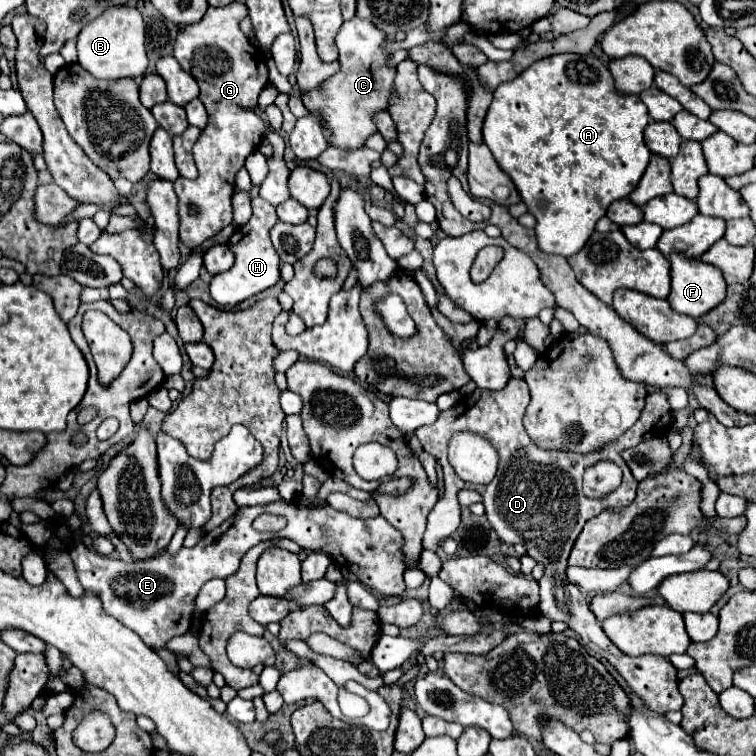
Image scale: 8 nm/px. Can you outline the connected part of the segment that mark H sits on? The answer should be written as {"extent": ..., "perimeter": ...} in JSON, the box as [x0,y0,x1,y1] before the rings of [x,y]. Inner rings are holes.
{"extent":[210,197,280,305],"perimeter":[[[254,197],[250,221],[246,225],[238,227],[228,241],[228,247],[236,259],[234,267],[228,269],[226,273],[214,275],[210,281],[210,295],[218,305],[236,305],[236,303],[272,287],[280,279],[280,271],[278,271],[280,259],[270,243],[270,235],[268,235],[268,231],[276,225],[276,221],[278,221],[278,215],[276,215],[274,207],[260,197]]]}

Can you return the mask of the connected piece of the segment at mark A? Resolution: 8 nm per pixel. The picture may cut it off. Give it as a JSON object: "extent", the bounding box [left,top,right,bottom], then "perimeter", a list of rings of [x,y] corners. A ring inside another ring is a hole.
{"extent":[482,53,650,257],"perimeter":[[[560,53],[532,63],[514,81],[502,83],[494,91],[482,137],[500,169],[512,179],[528,213],[536,217],[538,247],[550,255],[570,257],[586,245],[596,221],[606,215],[610,203],[628,197],[638,185],[650,161],[650,151],[646,151],[644,143],[646,125],[646,105],[638,95],[618,93],[610,71],[596,55]]]}

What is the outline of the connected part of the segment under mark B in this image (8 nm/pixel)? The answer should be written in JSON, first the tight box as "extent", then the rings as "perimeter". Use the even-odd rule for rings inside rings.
{"extent":[78,5,148,79],"perimeter":[[[114,5],[108,7],[98,19],[90,21],[78,35],[78,63],[98,79],[120,79],[120,77],[140,77],[148,67],[148,57],[144,49],[144,21],[136,7]]]}

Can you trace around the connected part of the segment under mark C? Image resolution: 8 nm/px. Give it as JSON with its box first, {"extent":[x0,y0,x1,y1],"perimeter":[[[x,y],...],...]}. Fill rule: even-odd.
{"extent":[302,19,396,149],"perimeter":[[[350,19],[340,27],[336,45],[340,49],[342,69],[325,80],[318,89],[306,91],[302,101],[310,113],[326,121],[330,129],[330,145],[342,149],[358,149],[376,131],[372,113],[388,107],[392,81],[396,71],[386,67],[388,53],[382,51],[386,35],[378,31],[368,19]]]}

